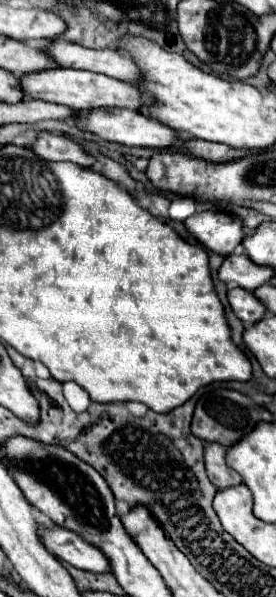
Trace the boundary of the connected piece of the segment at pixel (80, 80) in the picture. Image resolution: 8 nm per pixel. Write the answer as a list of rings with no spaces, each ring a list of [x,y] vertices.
[[[52,69],[52,71],[22,75],[20,83],[28,99],[50,101],[50,103],[72,107],[76,111],[90,111],[90,109],[104,109],[104,107],[140,111],[140,91],[136,91],[136,87],[118,79],[110,79],[100,73],[88,73],[88,71],[76,71],[76,69]]]

